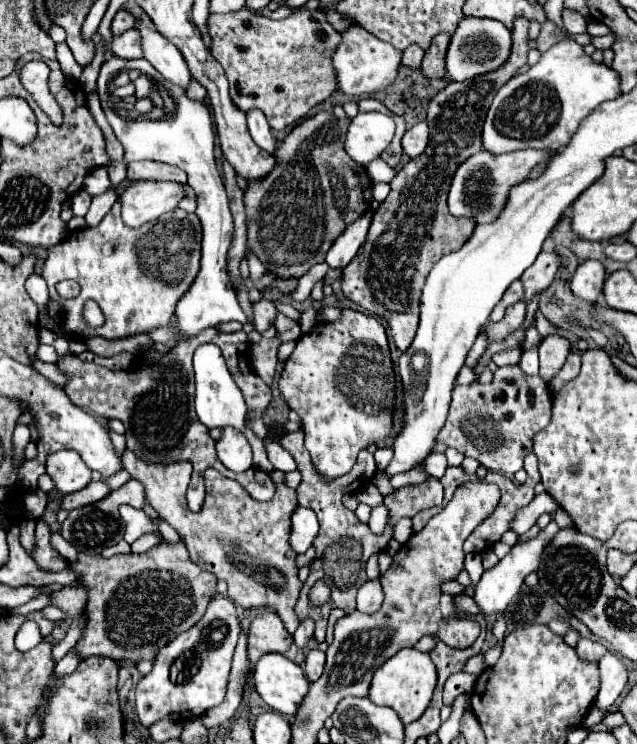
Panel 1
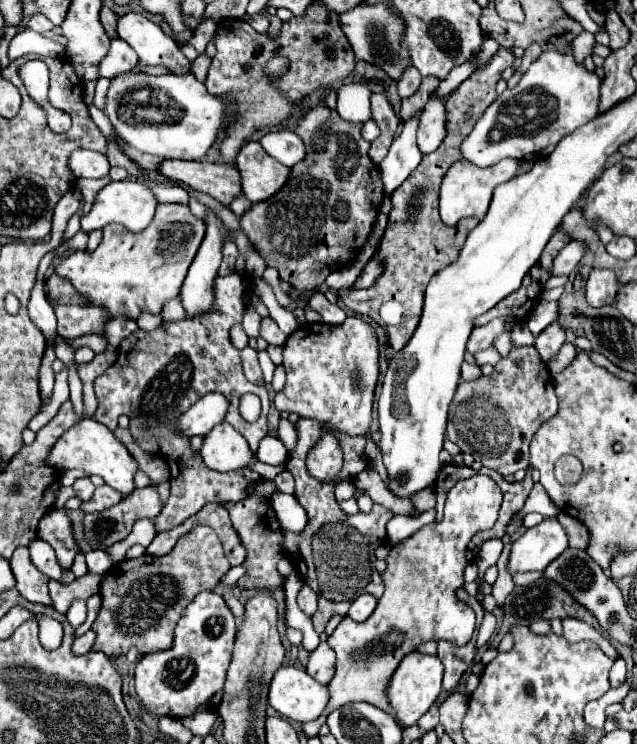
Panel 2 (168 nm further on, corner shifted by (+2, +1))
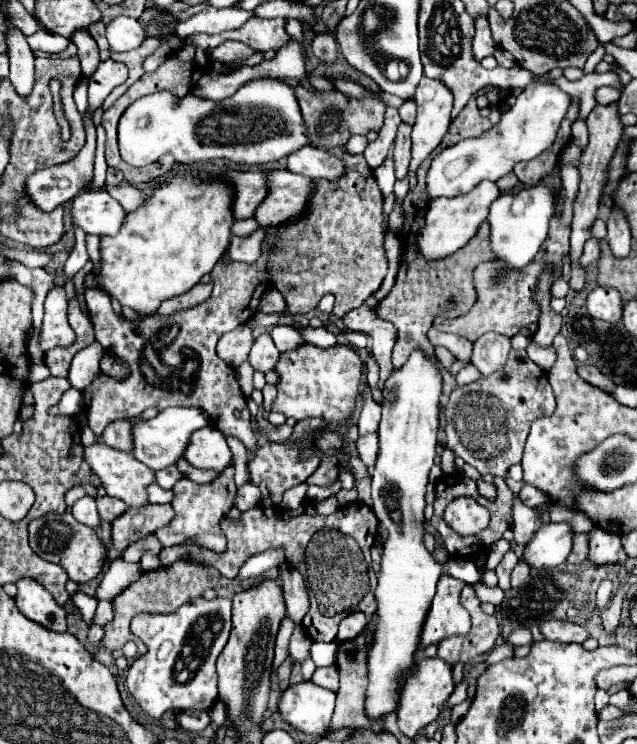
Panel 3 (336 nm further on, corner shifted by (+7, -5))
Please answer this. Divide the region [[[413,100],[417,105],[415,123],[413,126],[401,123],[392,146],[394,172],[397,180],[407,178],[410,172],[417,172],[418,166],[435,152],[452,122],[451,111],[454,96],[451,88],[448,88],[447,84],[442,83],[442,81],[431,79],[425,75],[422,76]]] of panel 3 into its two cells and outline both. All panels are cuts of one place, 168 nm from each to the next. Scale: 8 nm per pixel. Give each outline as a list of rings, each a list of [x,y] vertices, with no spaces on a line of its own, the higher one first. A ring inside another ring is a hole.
[[[422,76],[420,84],[415,92],[413,100],[417,105],[415,123],[411,126],[411,160],[409,172],[417,172],[418,166],[435,152],[436,147],[442,142],[451,125],[451,111],[453,109],[454,96],[451,88],[438,79]]]
[[[401,123],[393,144],[394,172],[397,180],[408,177],[411,160],[411,126]]]

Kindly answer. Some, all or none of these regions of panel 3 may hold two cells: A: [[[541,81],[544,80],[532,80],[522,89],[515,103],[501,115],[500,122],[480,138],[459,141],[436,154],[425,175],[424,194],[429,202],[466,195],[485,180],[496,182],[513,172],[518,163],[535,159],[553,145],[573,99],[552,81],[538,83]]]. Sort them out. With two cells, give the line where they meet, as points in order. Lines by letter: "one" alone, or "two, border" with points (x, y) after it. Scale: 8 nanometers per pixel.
A: one

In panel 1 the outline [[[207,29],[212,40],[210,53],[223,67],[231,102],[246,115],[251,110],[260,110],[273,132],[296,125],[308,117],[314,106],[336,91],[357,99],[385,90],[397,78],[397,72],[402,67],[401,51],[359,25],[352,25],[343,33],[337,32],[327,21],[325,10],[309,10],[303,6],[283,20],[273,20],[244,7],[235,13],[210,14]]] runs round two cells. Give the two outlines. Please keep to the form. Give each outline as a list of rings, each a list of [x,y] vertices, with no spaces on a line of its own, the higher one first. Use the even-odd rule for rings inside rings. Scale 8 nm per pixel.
[[[303,6],[291,13],[287,18],[283,18],[283,20],[273,20],[273,18],[268,18],[268,16],[258,13],[258,11],[251,11],[244,7],[241,10],[237,10],[235,13],[210,14],[207,22],[207,29],[212,40],[212,49],[210,53],[213,59],[219,62],[219,65],[223,67],[225,76],[227,77],[227,83],[229,83],[231,102],[234,102],[235,106],[237,106],[239,110],[244,111],[246,115],[247,112],[251,112],[251,110],[260,110],[267,119],[273,132],[296,125],[298,121],[302,121],[302,119],[308,117],[309,111],[314,106],[321,104],[321,102],[327,100],[329,96],[332,96],[331,94],[336,92],[336,71],[332,67],[332,55],[335,54],[336,47],[340,45],[342,33],[337,32],[337,30],[329,24],[325,10],[309,10]]]
[[[352,25],[344,30],[339,47],[332,55],[332,67],[336,71],[336,91],[343,95],[363,98],[385,90],[397,78],[402,67],[401,51],[376,38],[359,25]]]

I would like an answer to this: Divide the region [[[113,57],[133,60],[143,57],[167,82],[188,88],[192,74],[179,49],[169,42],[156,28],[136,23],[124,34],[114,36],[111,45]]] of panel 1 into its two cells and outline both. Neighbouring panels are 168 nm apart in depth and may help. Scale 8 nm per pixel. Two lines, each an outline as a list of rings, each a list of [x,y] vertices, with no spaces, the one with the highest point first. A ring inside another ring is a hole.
[[[136,23],[134,28],[139,31],[143,59],[160,72],[167,82],[188,88],[192,74],[179,49],[156,28],[148,28],[141,23]]]
[[[131,28],[119,36],[114,36],[108,47],[112,50],[115,58],[133,60],[143,57],[139,31],[135,28]]]

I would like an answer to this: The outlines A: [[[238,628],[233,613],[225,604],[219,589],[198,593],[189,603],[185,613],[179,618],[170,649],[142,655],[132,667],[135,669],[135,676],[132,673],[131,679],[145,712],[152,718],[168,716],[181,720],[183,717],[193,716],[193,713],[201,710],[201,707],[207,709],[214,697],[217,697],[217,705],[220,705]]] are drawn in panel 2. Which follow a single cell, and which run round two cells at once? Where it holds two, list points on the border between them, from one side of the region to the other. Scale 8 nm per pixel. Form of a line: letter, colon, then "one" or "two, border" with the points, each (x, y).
A: one

